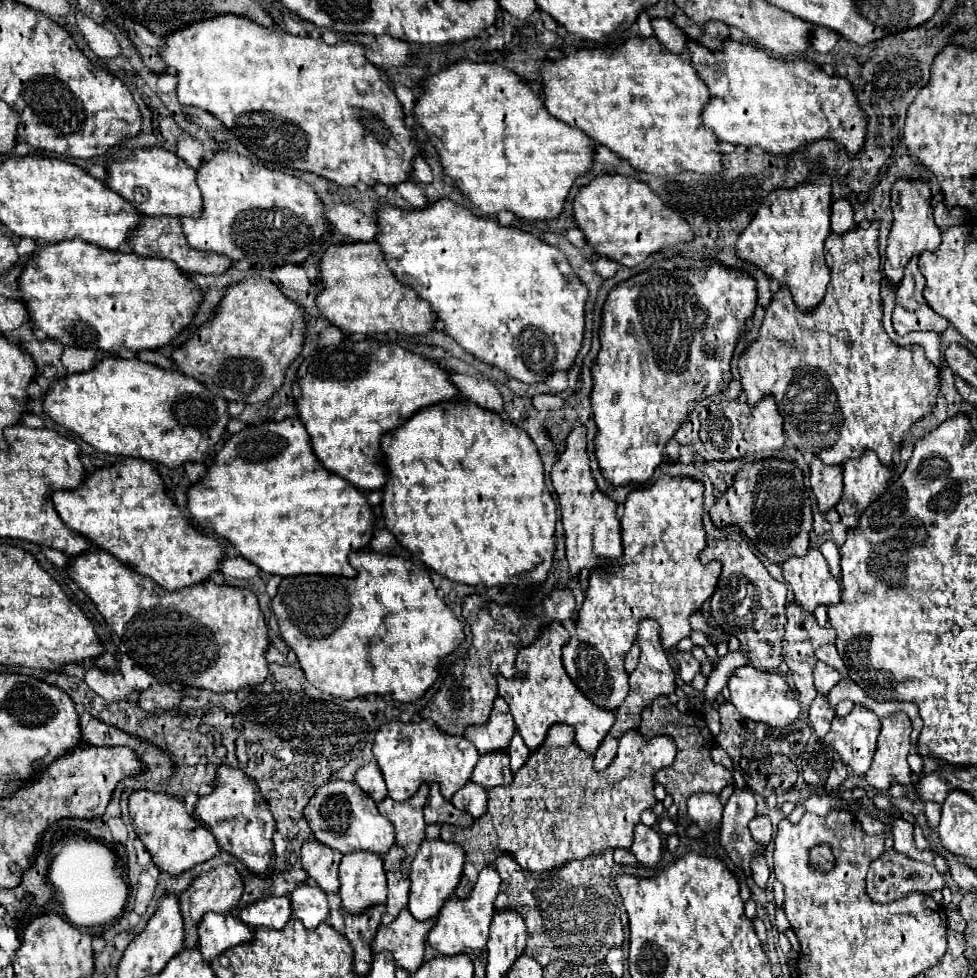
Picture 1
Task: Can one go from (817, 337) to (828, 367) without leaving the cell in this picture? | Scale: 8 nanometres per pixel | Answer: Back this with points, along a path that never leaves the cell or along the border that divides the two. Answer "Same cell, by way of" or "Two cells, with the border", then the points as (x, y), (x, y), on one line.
Same cell, by way of (825, 345)

